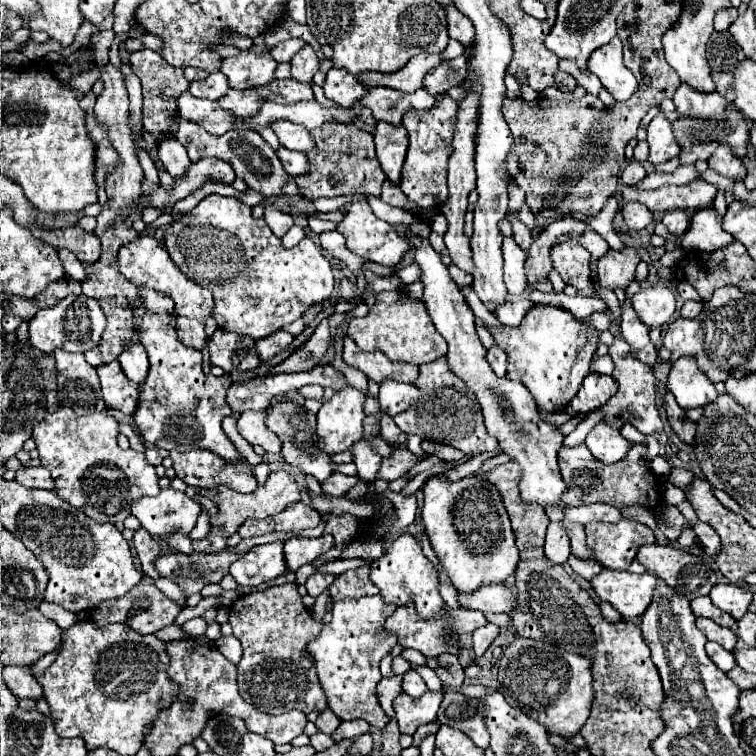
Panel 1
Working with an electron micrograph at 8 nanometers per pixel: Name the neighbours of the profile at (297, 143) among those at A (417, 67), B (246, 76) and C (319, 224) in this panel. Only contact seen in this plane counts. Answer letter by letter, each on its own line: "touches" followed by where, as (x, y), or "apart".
A: apart
B: apart
C: apart

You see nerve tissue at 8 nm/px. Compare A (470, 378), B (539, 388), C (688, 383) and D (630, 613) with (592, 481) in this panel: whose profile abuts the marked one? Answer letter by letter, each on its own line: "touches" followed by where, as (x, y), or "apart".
A: touches (562, 477)
B: apart
C: apart
D: apart

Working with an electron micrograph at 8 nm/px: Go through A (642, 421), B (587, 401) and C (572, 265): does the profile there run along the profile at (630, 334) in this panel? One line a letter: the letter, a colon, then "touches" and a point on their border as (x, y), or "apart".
A: touches (629, 347)
B: apart
C: apart

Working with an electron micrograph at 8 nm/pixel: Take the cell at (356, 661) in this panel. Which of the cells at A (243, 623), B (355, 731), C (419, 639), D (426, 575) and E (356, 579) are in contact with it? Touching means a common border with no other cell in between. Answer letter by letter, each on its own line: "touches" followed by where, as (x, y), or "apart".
A: touches (315, 667)
B: touches (360, 719)
C: touches (386, 630)
D: touches (387, 601)
E: touches (356, 597)

